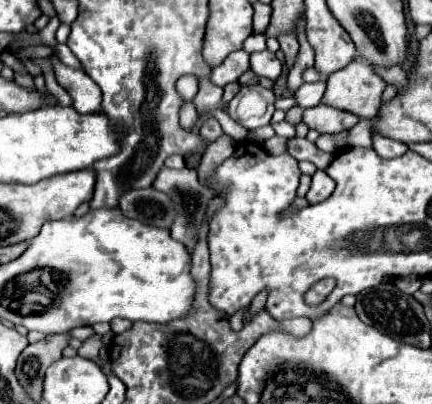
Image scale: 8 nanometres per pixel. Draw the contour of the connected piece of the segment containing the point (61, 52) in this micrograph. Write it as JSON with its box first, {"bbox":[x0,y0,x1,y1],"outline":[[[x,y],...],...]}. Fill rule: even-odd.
{"bbox":[56,45,82,69],"outline":[[[58,45],[56,51],[58,51],[58,57],[60,57],[60,61],[62,61],[64,65],[68,65],[68,67],[72,67],[72,69],[82,69],[80,61],[76,59],[76,55],[72,55],[72,51],[70,51],[66,45]]]}

